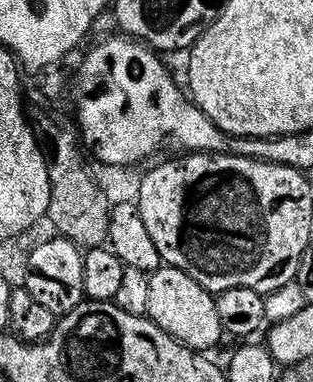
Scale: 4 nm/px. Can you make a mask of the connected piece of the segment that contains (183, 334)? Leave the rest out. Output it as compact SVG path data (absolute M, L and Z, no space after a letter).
M163 265L161 270L149 275L150 291L146 305L148 317L161 330L168 332L177 342L189 346L195 352L206 350L224 338L220 316L216 312L216 298L205 290L192 276L188 276L175 266Z

